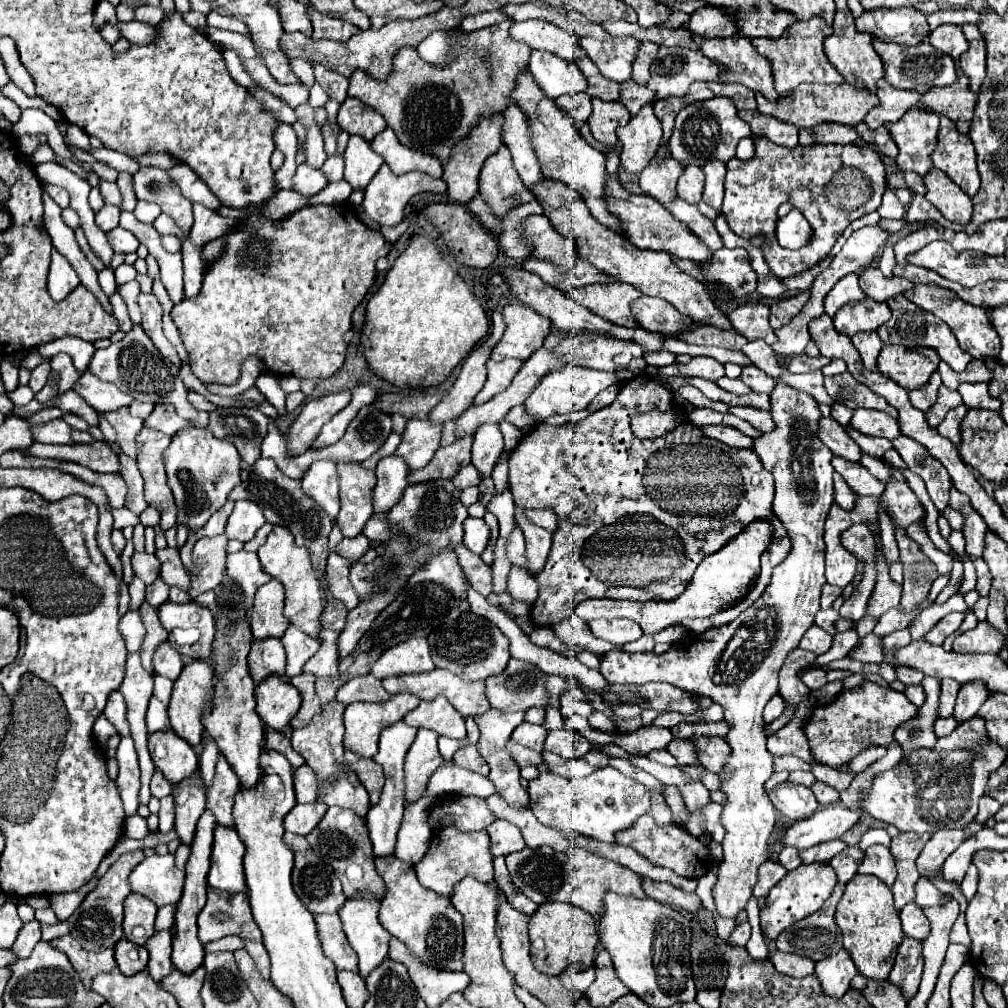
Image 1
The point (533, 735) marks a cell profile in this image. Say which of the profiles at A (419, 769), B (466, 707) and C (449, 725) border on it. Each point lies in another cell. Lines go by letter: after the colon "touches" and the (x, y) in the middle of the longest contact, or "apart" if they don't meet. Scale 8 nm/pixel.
A: apart
B: apart
C: apart

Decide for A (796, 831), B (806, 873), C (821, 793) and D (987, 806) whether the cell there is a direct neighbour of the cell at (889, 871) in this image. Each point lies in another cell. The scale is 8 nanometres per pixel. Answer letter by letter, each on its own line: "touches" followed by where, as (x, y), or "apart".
A: apart
B: apart
C: apart
D: apart

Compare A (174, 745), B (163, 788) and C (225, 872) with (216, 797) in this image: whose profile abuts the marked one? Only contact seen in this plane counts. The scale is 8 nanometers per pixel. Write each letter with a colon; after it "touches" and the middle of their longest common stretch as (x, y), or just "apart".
A: apart
B: apart
C: touches (225, 826)

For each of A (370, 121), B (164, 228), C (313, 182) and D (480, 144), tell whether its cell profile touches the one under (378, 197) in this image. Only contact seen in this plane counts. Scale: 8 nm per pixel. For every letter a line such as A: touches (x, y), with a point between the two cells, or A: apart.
A: apart
B: apart
C: apart
D: touches (445, 183)

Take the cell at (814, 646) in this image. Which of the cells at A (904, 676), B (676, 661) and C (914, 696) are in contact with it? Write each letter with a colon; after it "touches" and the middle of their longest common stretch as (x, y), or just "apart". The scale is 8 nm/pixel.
A: apart
B: touches (804, 634)
C: apart

